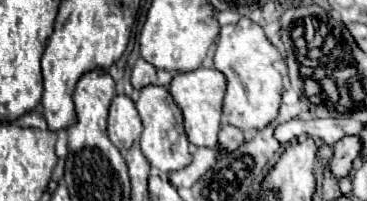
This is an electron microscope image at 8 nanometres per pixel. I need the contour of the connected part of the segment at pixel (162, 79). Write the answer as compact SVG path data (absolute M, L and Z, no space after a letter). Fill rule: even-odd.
M139 58L133 66L133 72L131 72L131 84L135 90L147 86L147 84L159 84L159 86L165 86L171 82L171 72L167 70L159 70L155 66L151 66L149 62L145 62L143 58Z

